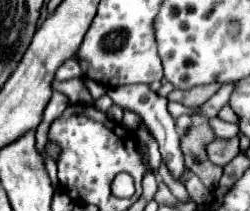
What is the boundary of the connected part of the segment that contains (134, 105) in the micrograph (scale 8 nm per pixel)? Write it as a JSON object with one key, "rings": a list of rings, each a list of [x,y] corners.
{"rings":[[[132,84],[132,86],[108,88],[106,94],[108,94],[116,104],[120,104],[122,108],[130,108],[130,110],[134,110],[136,114],[142,116],[144,124],[150,128],[150,132],[154,134],[154,138],[156,138],[156,142],[158,142],[158,146],[160,146],[162,160],[164,160],[164,164],[168,166],[172,178],[174,178],[176,182],[182,182],[182,176],[184,176],[184,172],[186,172],[186,166],[184,166],[184,158],[182,158],[182,152],[180,152],[180,146],[178,146],[180,134],[178,134],[178,130],[176,130],[174,118],[172,118],[170,112],[168,112],[168,100],[162,98],[162,96],[158,96],[156,92],[152,92],[152,90],[148,88],[148,84]]]}

